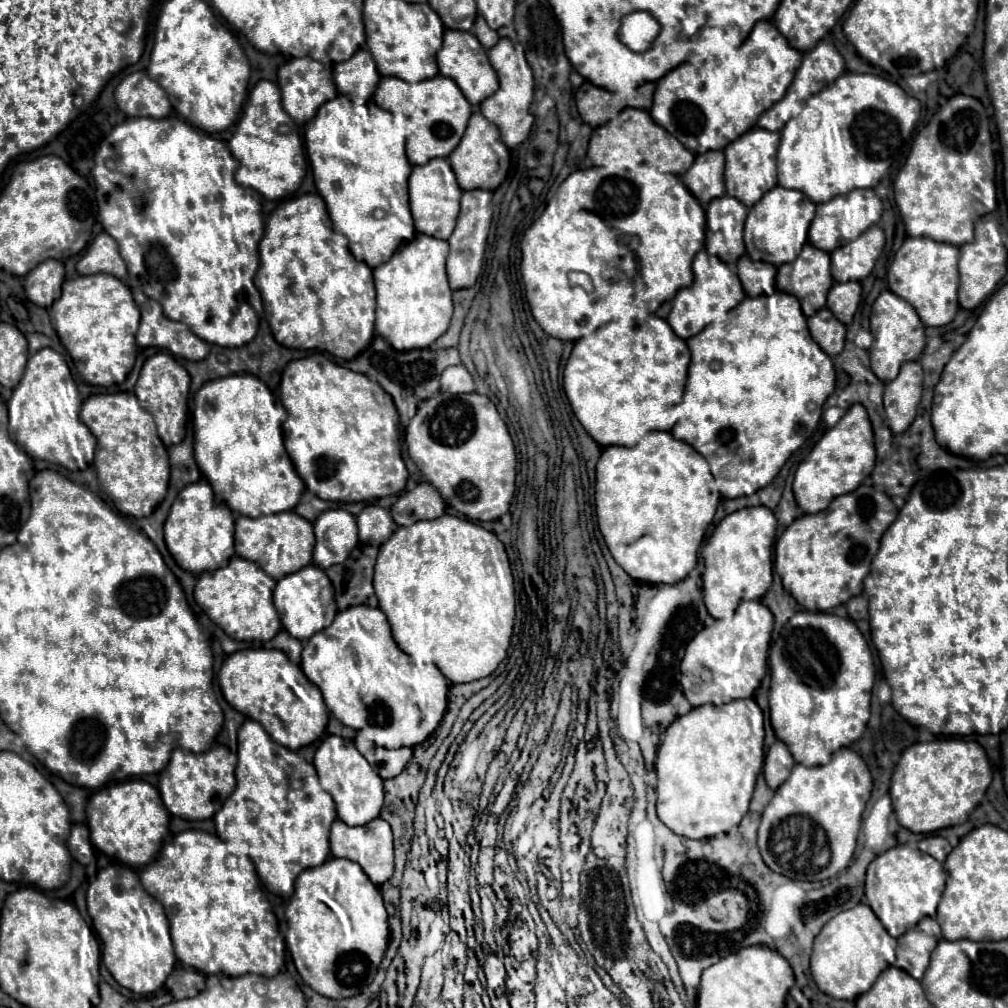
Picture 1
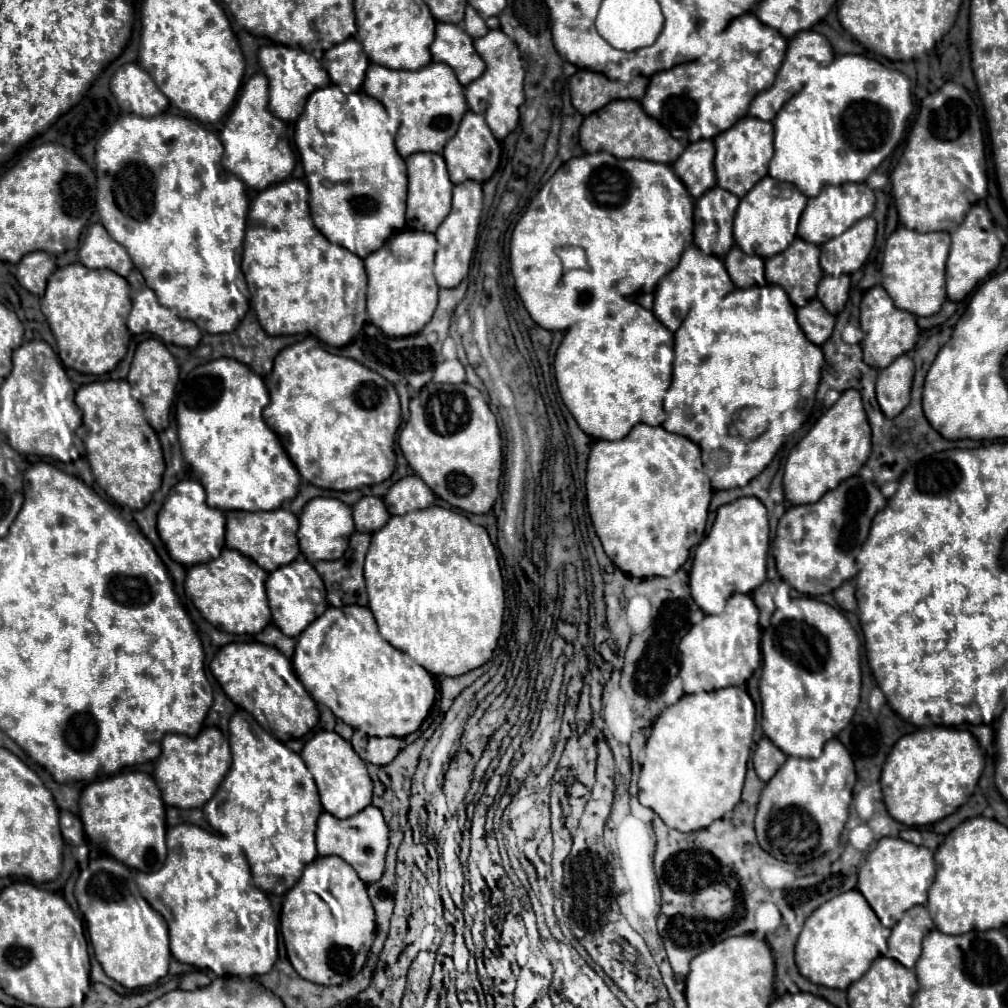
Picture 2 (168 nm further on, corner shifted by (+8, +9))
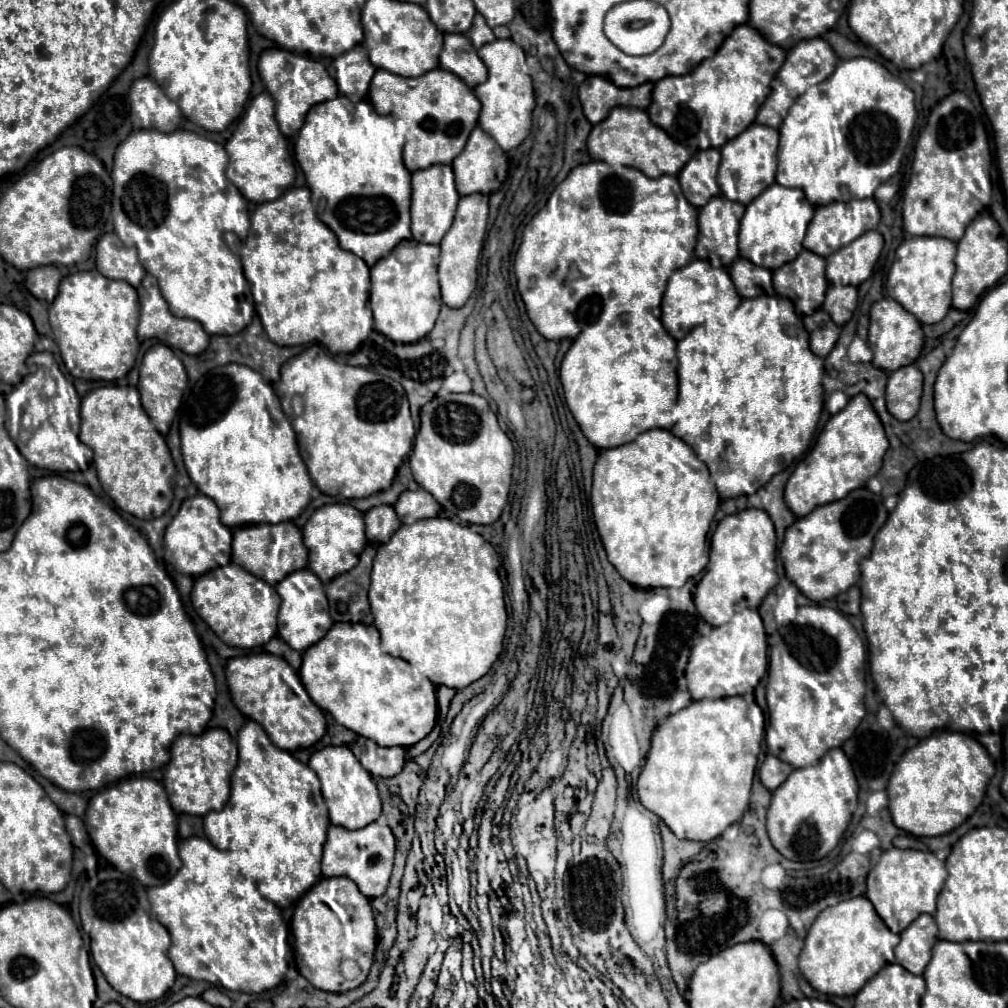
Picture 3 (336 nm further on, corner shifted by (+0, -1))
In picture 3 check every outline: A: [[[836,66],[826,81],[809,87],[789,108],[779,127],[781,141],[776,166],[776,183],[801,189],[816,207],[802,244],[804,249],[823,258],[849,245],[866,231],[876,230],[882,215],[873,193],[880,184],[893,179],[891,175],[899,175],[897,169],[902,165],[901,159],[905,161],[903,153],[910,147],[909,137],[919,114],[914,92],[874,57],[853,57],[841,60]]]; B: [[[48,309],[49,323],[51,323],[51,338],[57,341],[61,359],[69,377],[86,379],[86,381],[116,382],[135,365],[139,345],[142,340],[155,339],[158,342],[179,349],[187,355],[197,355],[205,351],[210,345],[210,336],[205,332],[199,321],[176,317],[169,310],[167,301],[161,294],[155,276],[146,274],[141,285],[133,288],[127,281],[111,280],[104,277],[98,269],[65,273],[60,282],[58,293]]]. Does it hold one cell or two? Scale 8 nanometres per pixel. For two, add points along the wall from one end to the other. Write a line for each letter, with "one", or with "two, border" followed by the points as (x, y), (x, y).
A: two, border (872, 198), (856, 197), (851, 200), (833, 201), (816, 207)
B: two, border (136, 288), (139, 301), (136, 335), (141, 340)

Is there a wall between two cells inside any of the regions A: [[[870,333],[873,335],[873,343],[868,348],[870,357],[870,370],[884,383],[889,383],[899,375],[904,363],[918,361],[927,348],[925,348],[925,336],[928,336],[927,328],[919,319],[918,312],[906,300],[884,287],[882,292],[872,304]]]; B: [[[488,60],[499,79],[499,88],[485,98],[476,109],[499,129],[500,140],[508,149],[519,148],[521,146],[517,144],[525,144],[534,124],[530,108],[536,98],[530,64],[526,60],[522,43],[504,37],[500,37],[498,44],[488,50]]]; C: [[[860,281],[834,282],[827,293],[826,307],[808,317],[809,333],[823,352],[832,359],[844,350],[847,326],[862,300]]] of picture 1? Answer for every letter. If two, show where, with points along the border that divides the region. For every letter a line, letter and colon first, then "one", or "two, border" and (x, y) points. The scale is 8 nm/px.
A: one
B: one
C: two, border (826, 306), (835, 317), (846, 326)

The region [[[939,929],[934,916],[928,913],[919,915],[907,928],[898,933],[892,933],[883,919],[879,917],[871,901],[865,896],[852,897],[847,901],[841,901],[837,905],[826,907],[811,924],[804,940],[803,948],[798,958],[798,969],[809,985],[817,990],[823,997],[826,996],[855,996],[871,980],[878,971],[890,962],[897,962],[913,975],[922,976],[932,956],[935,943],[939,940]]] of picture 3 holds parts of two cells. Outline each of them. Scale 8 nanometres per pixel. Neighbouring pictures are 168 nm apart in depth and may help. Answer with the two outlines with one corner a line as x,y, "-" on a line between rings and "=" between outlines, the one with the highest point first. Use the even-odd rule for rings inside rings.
865,896
852,897
837,905
826,907
811,924
798,958
798,969
809,985
823,997
855,996
878,971
895,960
895,947
900,943
900,934
892,933
879,917
871,901
=
919,915
900,934
900,943
895,947
895,960
913,975
922,976
939,940
939,929
934,916

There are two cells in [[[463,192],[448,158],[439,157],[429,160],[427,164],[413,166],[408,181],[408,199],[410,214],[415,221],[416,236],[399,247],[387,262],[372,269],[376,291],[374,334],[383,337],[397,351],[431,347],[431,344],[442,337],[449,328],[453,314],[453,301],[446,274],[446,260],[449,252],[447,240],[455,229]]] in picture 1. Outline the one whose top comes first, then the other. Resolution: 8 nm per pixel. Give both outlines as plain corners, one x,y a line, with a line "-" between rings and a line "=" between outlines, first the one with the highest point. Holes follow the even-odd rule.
439,157
413,166
408,181
408,199
416,233
447,241
455,229
463,192
448,158
=
416,233
415,238
399,247
387,262
372,269
376,291
374,334
383,337
395,350
409,351
431,347
431,344
442,337
449,328
453,301
446,274
448,252
447,241

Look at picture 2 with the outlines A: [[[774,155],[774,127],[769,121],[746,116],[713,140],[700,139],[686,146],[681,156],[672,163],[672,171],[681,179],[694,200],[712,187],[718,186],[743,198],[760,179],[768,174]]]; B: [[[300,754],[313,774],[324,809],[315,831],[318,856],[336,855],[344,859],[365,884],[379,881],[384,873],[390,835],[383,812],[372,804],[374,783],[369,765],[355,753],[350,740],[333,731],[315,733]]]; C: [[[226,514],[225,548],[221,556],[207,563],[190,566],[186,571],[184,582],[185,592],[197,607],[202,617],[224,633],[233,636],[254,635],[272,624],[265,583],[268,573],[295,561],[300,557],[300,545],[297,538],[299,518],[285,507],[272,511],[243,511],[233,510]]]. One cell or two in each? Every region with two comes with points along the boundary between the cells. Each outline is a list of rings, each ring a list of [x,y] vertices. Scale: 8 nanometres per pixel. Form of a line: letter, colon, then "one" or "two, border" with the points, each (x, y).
A: two, border (713, 140), (712, 143), (715, 150), (713, 165), (715, 167), (716, 185)
B: two, border (372, 804), (368, 804), (360, 811), (346, 818), (339, 818), (330, 812), (324, 812)
C: two, border (226, 545), (228, 548), (239, 550), (252, 558), (268, 572)

